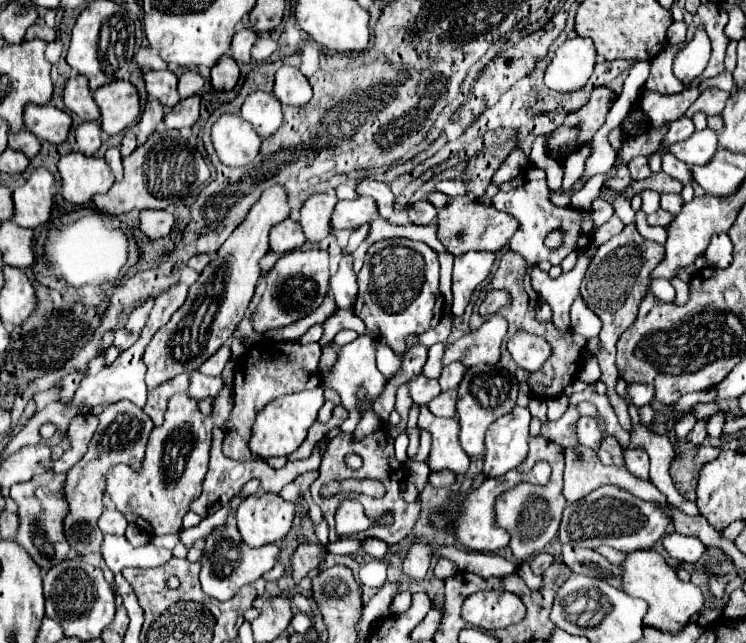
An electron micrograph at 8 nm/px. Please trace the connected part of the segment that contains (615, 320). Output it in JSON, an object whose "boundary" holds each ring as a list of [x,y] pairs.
{"boundary":[[[635,223],[625,225],[625,229],[611,237],[607,243],[603,243],[597,253],[591,257],[589,269],[585,273],[585,279],[581,283],[581,297],[585,305],[603,321],[603,329],[599,333],[599,353],[597,361],[601,367],[601,381],[607,385],[607,397],[615,409],[615,415],[619,417],[619,425],[631,433],[633,431],[633,421],[627,411],[627,405],[623,403],[623,397],[615,393],[615,381],[617,381],[617,367],[615,367],[615,351],[617,351],[617,341],[621,333],[633,323],[637,317],[637,309],[641,299],[645,297],[645,291],[649,287],[649,275],[653,267],[663,259],[665,251],[663,245],[645,239]]]}

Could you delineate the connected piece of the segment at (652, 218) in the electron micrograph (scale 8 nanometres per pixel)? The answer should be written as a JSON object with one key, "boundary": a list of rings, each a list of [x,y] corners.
{"boundary":[[[659,209],[657,213],[653,213],[653,215],[649,215],[647,217],[647,223],[649,225],[661,225],[661,227],[667,227],[669,223],[671,223],[671,213],[669,211],[663,211],[663,209]]]}

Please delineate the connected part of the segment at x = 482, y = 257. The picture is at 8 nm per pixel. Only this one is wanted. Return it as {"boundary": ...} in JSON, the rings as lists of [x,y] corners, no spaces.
{"boundary":[[[465,253],[453,265],[453,315],[463,315],[475,287],[489,275],[493,253]]]}

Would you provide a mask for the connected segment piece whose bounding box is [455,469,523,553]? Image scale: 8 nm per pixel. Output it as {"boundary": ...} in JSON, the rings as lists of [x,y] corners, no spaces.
{"boundary":[[[517,469],[505,473],[501,479],[485,479],[479,489],[475,489],[461,505],[457,505],[457,513],[455,513],[457,539],[467,549],[471,549],[471,551],[483,551],[483,553],[495,553],[495,551],[507,547],[509,533],[505,529],[501,529],[501,527],[495,525],[495,501],[497,501],[497,497],[503,491],[513,489],[521,481],[523,481],[523,475]]]}

